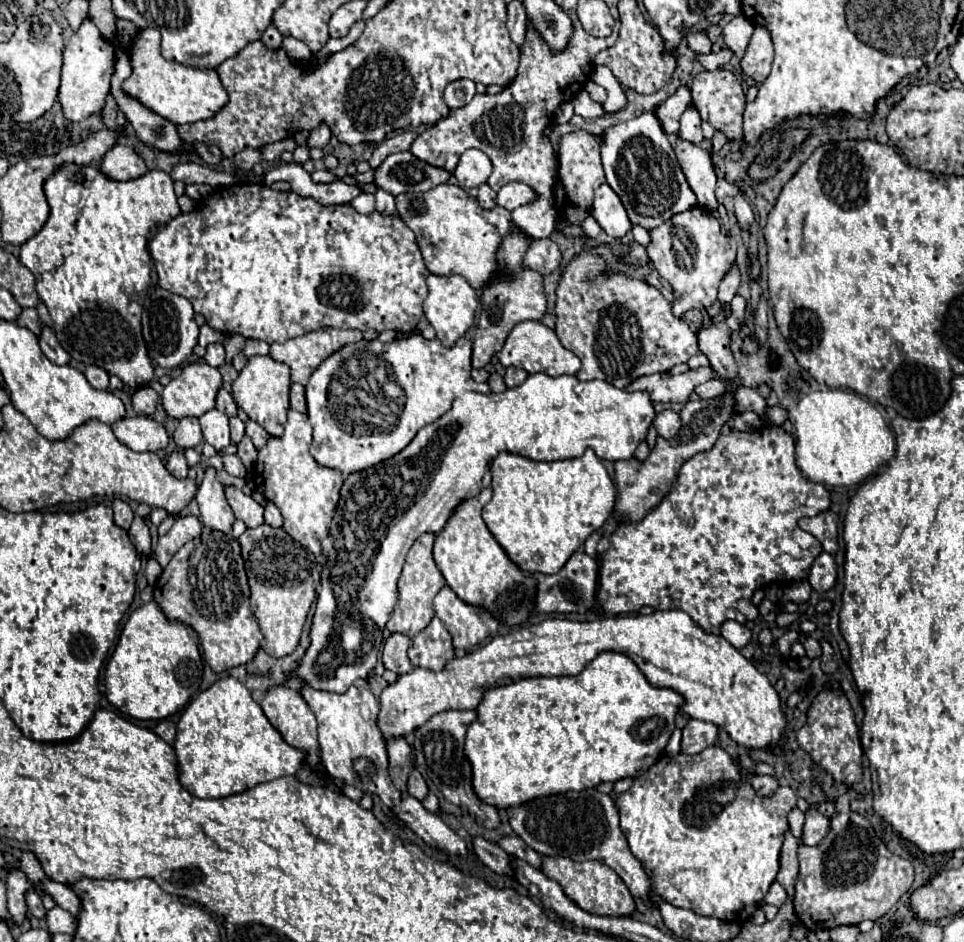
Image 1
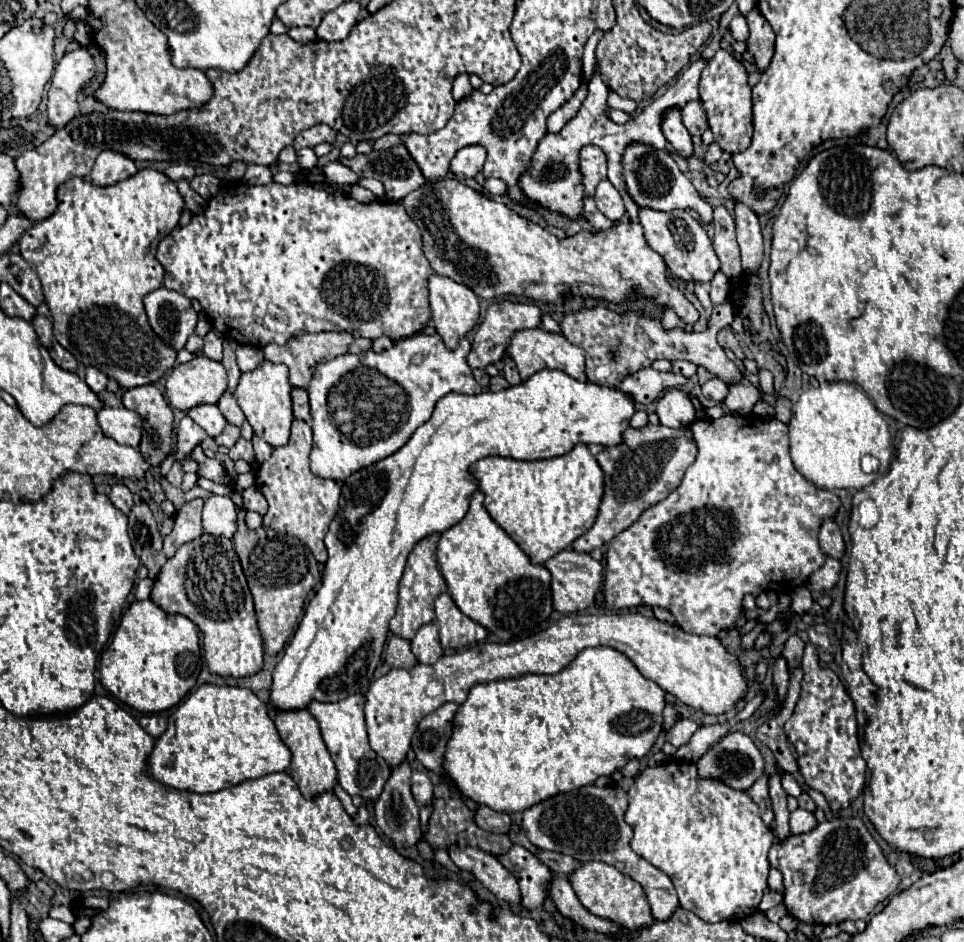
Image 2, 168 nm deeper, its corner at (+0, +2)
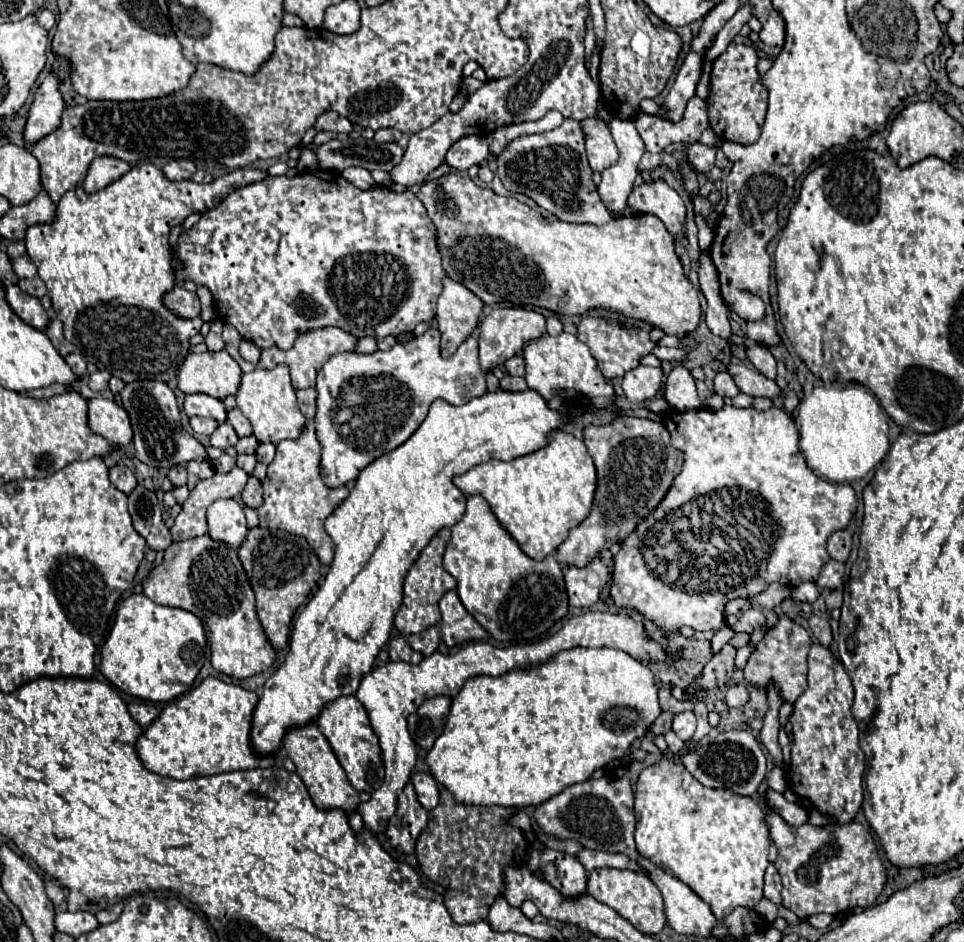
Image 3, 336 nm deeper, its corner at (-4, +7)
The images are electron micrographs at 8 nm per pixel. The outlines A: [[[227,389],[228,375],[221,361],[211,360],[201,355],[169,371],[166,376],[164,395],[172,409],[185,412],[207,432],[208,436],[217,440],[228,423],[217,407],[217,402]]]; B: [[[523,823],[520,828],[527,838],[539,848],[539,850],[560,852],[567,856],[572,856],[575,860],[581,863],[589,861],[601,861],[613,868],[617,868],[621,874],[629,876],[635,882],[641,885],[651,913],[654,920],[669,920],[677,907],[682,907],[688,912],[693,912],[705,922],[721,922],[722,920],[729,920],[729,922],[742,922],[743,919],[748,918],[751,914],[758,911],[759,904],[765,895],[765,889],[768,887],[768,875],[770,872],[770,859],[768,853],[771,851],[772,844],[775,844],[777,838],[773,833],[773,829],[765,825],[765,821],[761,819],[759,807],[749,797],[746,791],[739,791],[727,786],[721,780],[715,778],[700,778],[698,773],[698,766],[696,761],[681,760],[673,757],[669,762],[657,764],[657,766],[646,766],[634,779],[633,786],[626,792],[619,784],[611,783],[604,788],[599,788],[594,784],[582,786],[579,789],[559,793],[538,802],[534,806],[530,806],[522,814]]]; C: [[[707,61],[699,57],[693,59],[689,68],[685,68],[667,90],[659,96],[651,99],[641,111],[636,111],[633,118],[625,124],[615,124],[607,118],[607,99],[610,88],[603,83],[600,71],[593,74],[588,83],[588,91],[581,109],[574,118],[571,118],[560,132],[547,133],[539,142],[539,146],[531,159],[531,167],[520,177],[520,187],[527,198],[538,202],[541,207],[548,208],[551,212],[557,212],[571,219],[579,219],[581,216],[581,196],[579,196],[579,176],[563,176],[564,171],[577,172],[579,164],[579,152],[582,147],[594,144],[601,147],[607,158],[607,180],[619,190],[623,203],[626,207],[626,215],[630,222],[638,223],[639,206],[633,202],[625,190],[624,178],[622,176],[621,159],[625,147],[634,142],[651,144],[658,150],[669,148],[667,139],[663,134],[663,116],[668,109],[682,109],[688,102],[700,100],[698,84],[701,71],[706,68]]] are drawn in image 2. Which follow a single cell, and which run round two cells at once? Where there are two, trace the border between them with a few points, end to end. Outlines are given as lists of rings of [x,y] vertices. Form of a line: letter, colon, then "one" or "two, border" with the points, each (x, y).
A: two, border (216, 405), (214, 403), (200, 403), (186, 413)
B: two, border (627, 792), (623, 818), (633, 833), (629, 844), (668, 877), (680, 906)
C: one

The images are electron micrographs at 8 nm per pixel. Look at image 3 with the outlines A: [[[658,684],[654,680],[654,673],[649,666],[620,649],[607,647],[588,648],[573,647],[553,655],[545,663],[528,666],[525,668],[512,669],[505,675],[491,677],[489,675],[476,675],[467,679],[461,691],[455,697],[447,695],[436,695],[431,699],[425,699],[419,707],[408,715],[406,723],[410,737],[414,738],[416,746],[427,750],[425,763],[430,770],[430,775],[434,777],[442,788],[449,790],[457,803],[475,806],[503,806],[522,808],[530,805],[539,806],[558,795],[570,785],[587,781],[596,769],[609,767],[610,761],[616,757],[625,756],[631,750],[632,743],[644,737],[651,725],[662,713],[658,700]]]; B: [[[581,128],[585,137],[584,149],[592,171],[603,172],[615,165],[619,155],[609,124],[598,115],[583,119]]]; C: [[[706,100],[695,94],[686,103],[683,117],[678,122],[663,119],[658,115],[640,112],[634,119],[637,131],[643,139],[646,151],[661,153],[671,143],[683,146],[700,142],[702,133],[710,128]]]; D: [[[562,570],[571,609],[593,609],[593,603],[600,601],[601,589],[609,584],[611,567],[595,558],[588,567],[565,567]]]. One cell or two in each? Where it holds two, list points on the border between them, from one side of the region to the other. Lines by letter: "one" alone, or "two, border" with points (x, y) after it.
A: two, border (452, 697), (444, 727), (427, 750)
B: one
C: one
D: one

